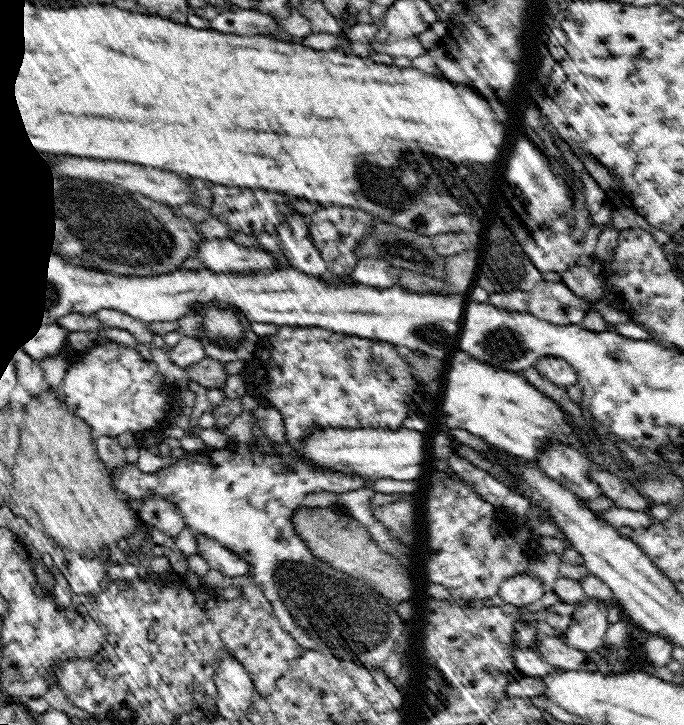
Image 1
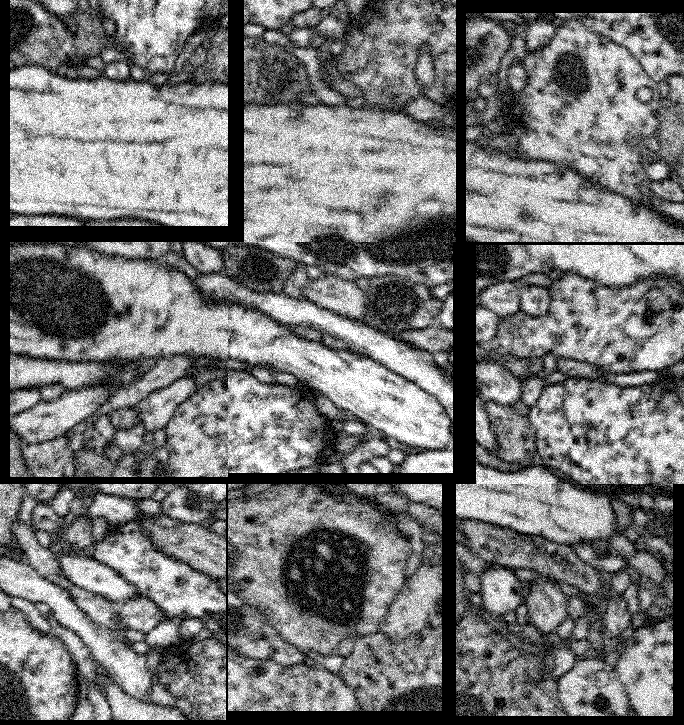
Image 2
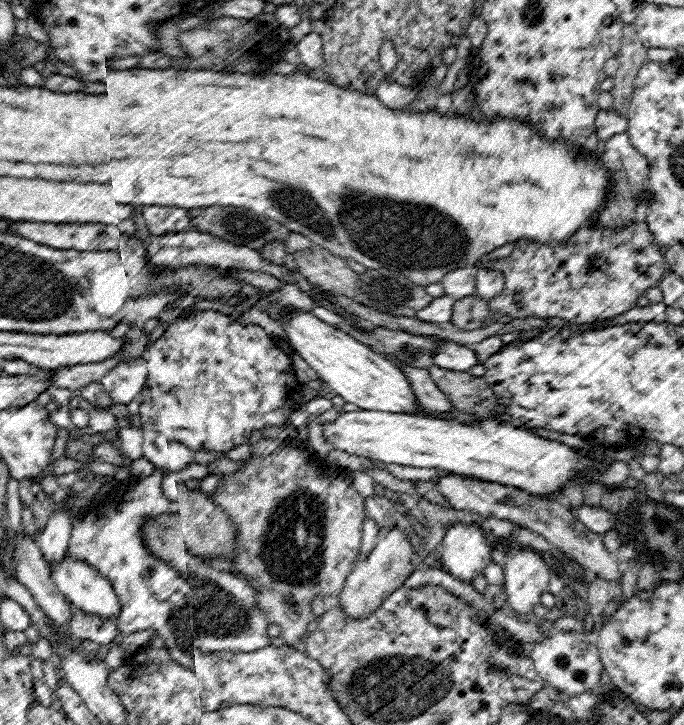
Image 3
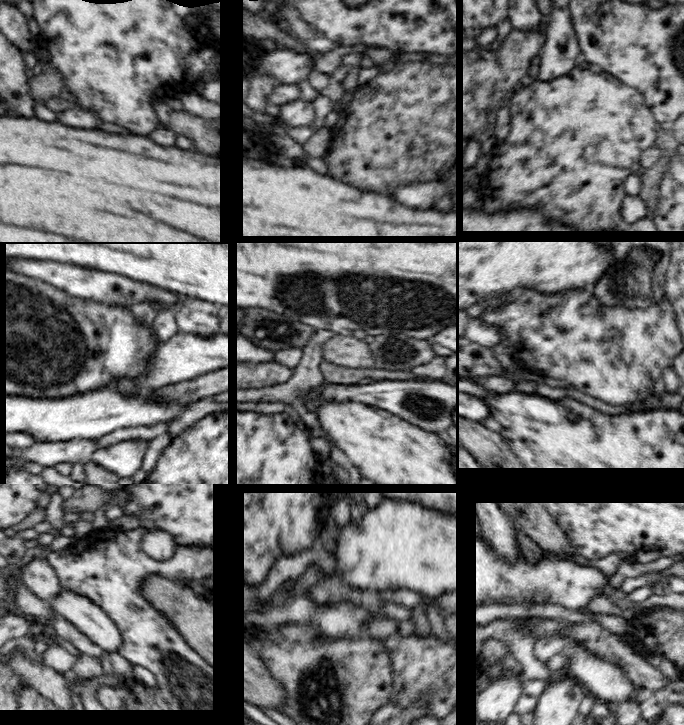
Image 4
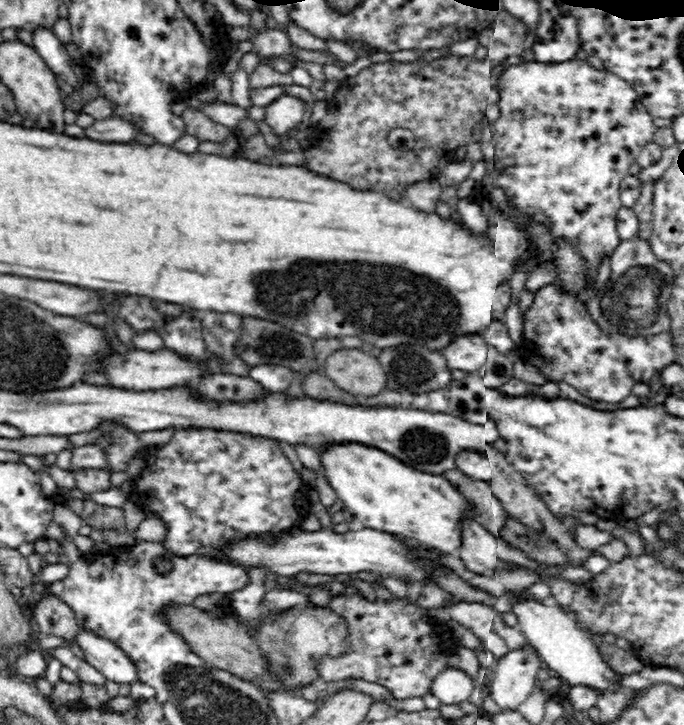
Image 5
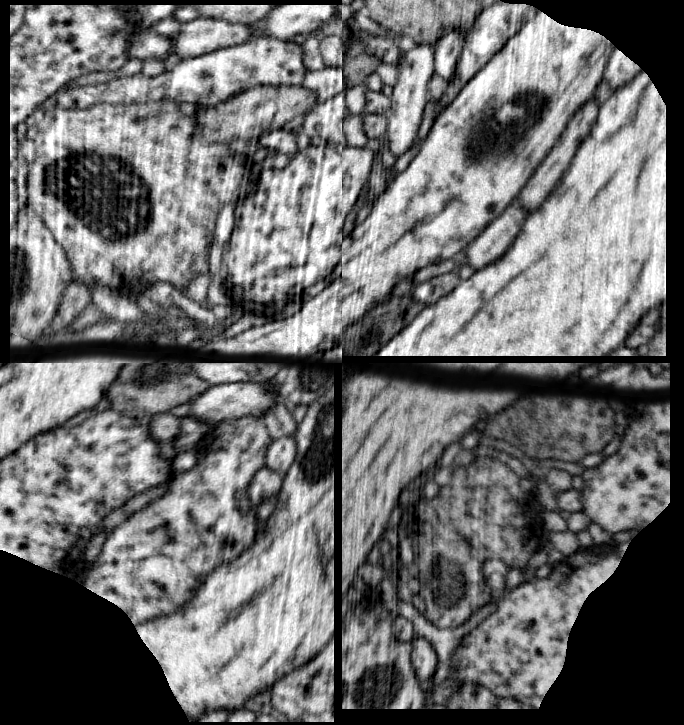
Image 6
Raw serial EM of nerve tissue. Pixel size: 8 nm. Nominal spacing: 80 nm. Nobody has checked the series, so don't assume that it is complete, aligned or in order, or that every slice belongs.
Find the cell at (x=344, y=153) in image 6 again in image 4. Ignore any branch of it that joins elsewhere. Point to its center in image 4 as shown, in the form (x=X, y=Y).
(x=126, y=458)

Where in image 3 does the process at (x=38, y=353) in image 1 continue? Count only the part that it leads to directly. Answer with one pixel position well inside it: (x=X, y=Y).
(x=8, y=390)

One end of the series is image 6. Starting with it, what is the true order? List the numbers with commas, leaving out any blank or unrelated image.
6, 2, 3, 4, 5, 1

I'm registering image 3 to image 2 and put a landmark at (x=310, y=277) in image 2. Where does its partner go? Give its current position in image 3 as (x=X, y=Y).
(x=294, y=244)

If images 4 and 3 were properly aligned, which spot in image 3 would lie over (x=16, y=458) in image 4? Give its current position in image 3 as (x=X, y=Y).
(x=17, y=381)

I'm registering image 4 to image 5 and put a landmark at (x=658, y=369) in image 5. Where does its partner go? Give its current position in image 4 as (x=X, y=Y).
(x=661, y=356)

